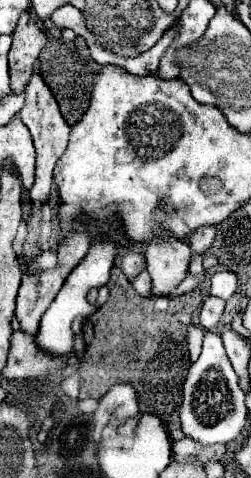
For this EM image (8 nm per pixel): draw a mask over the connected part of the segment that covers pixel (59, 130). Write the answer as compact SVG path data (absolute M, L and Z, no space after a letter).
M35 72L35 74L31 76L31 80L29 80L27 88L25 88L25 106L23 106L23 110L19 112L19 116L21 116L23 124L29 128L31 136L33 136L33 142L35 142L35 148L37 148L35 184L33 184L33 188L29 190L29 198L31 198L31 202L33 202L33 212L31 212L31 218L29 218L29 224L27 224L27 226L29 226L29 234L27 234L25 244L23 244L25 252L23 252L23 256L21 256L21 260L23 260L25 268L27 268L27 266L33 262L33 258L41 252L41 250L37 250L37 246L35 246L35 240L37 240L35 228L37 228L39 214L41 214L41 212L39 212L39 204L41 204L41 202L47 202L47 192L49 192L51 180L53 180L53 166L55 166L55 162L61 158L61 154L65 152L67 142L69 142L69 124L63 120L63 116L61 116L61 112L59 112L59 106L57 106L57 100L53 98L51 90L47 88L47 84L45 84L45 80L43 80L43 76L41 76L39 72Z

